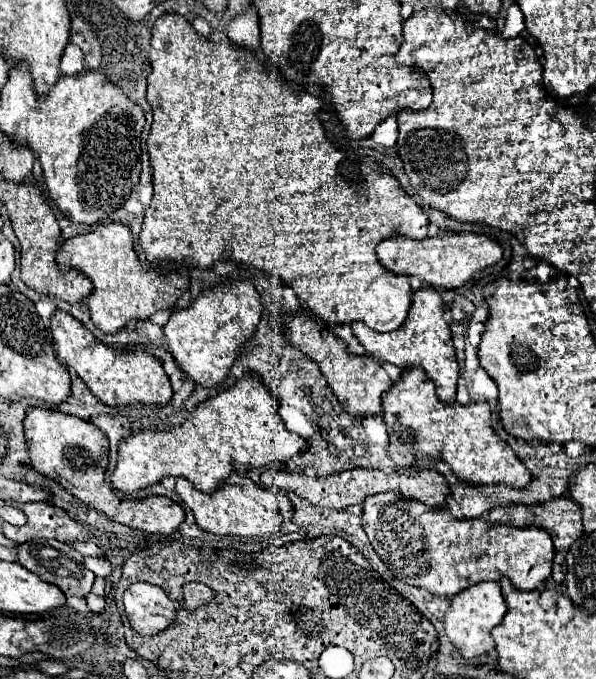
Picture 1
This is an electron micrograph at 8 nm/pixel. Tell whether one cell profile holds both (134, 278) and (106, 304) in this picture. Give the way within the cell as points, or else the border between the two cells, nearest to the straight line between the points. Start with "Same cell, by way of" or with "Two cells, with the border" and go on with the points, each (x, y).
Same cell, by way of (127, 298)

